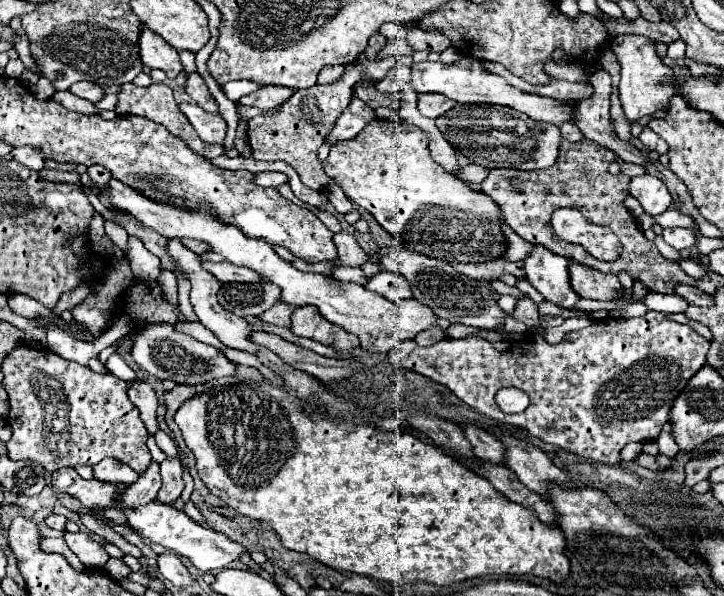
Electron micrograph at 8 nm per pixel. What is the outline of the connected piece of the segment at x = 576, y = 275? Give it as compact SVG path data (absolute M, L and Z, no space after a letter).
M576 261L570 263L570 283L572 283L572 289L584 299L612 301L622 297L622 285L616 275L604 275Z

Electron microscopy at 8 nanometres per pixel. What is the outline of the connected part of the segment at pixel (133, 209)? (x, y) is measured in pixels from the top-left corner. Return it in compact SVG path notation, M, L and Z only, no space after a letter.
M110 179L106 193L102 195L102 203L108 209L122 209L126 213L132 213L138 221L142 221L146 227L154 229L156 233L164 235L166 239L190 237L190 239L198 239L198 241L208 243L210 249L214 253L222 255L224 261L254 269L262 279L278 285L282 289L280 297L284 303L294 305L294 307L314 305L324 319L328 319L334 325L340 325L348 333L358 335L360 347L366 351L372 351L372 353L390 351L398 343L414 339L420 331L426 331L426 329L438 325L438 315L428 305L424 305L416 299L406 299L406 301L394 303L394 301L390 301L378 293L364 289L358 283L338 281L338 279L324 275L324 273L298 271L292 263L278 257L278 253L272 249L270 243L266 243L262 239L246 237L244 233L240 233L238 227L220 221L218 215L212 213L212 209L184 209L178 205L160 203L156 199L150 199L150 197L138 193L136 189L128 187L116 179Z

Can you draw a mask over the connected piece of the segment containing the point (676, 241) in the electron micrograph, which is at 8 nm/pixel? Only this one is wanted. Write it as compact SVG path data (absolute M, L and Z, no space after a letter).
M676 227L676 229L664 229L662 231L662 239L670 245L670 247L674 247L676 251L682 251L682 249L686 249L686 247L690 247L690 245L694 245L696 243L696 237L694 237L694 233L690 231L690 229L682 229L682 227Z

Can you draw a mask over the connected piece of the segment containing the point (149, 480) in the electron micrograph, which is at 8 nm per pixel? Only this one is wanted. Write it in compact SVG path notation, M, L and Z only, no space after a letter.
M152 461L150 467L140 475L140 479L130 487L126 487L124 497L128 505L146 505L146 501L154 501L160 489L160 463Z

